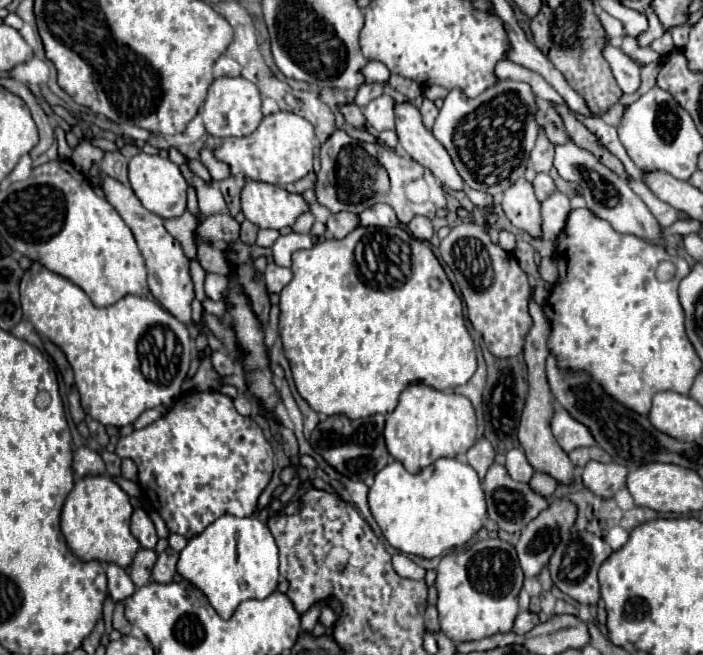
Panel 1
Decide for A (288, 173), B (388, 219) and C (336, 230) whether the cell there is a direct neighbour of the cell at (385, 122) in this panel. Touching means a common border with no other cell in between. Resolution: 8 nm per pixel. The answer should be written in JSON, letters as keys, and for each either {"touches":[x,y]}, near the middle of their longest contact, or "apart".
{"A":"apart","B":"apart","C":"apart"}

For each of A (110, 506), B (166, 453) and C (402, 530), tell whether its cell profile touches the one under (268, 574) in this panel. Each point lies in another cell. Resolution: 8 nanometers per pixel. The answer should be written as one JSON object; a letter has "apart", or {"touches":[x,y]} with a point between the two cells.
{"A":"apart","B":{"touches":[216,519]},"C":"apart"}

